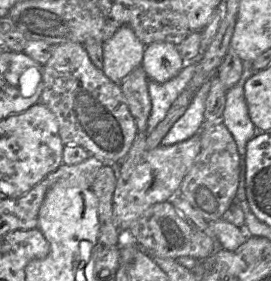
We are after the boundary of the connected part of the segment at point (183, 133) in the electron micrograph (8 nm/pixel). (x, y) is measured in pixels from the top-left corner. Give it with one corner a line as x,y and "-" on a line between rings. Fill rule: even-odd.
211,81
201,86
186,112
161,140
161,146
167,147
184,142
199,133
204,123
205,104
210,87

